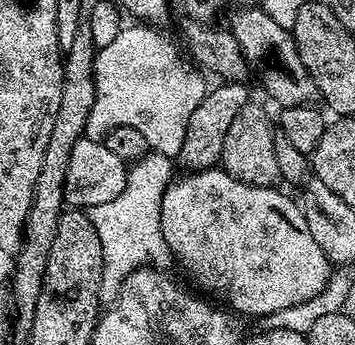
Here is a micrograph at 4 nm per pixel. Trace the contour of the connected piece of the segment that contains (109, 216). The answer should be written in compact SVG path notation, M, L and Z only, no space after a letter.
M149 151L148 155L135 161L128 173L126 188L118 198L87 209L94 230L98 230L98 242L102 242L104 251L101 301L115 302L120 297L124 279L131 272L149 266L164 270L167 269L167 264L173 263L172 251L166 246L166 238L162 238L162 198L170 183L168 171L172 164L173 157Z

